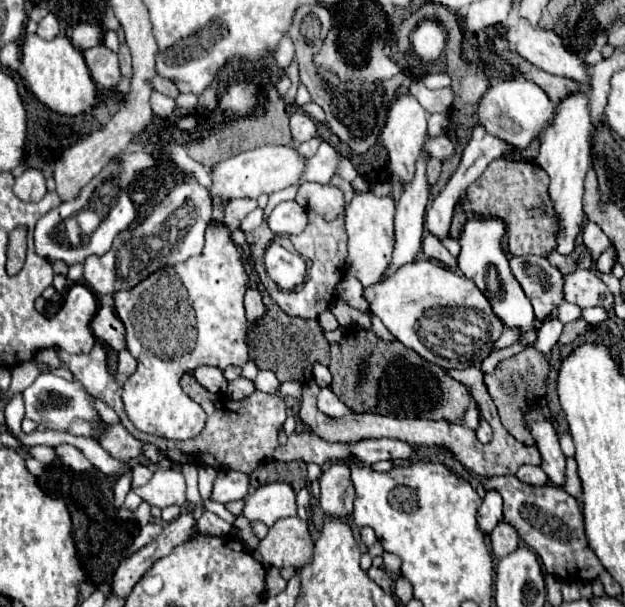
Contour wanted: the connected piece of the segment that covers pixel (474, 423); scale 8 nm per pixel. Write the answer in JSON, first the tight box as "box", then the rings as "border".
{"box":[463,406,481,430],"border":[[[471,406],[467,412],[465,412],[465,418],[463,418],[463,426],[465,428],[469,428],[469,430],[477,430],[479,428],[479,422],[481,422],[481,412],[475,408],[475,406]]]}

